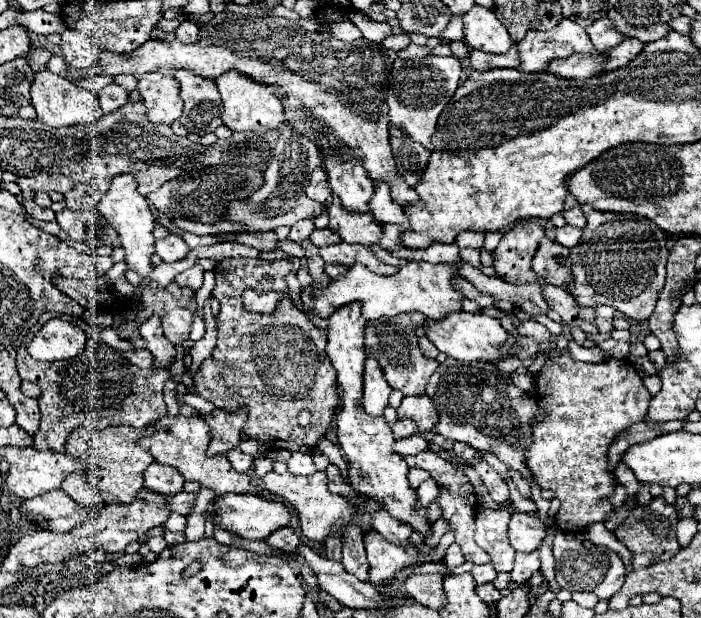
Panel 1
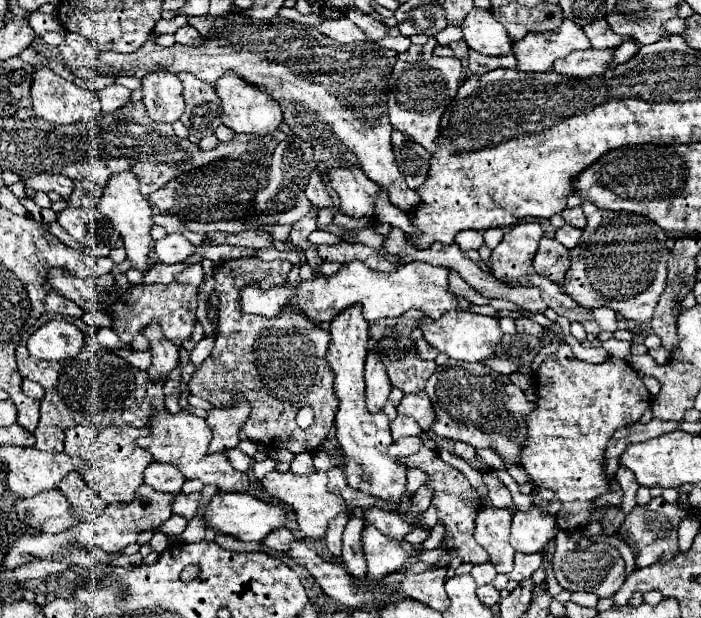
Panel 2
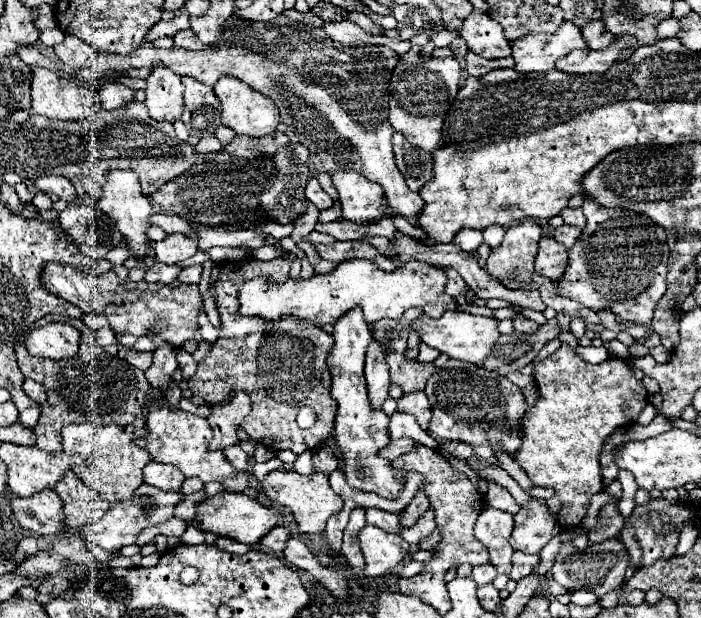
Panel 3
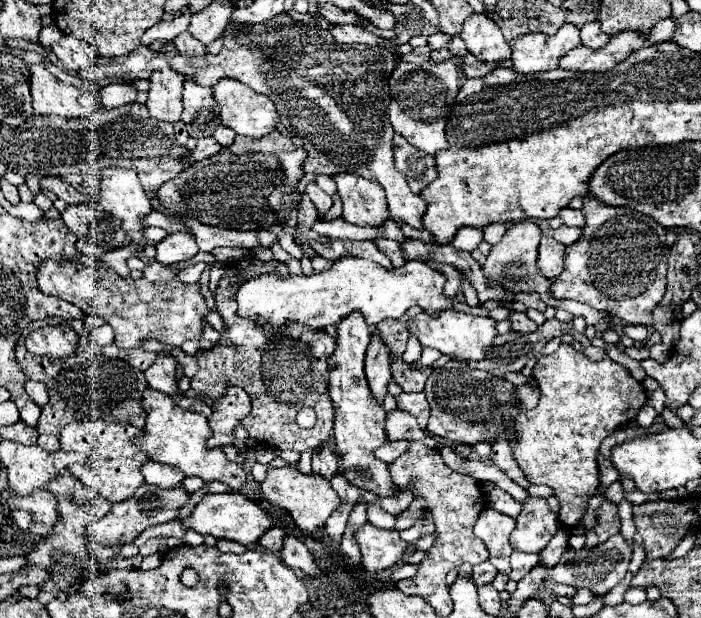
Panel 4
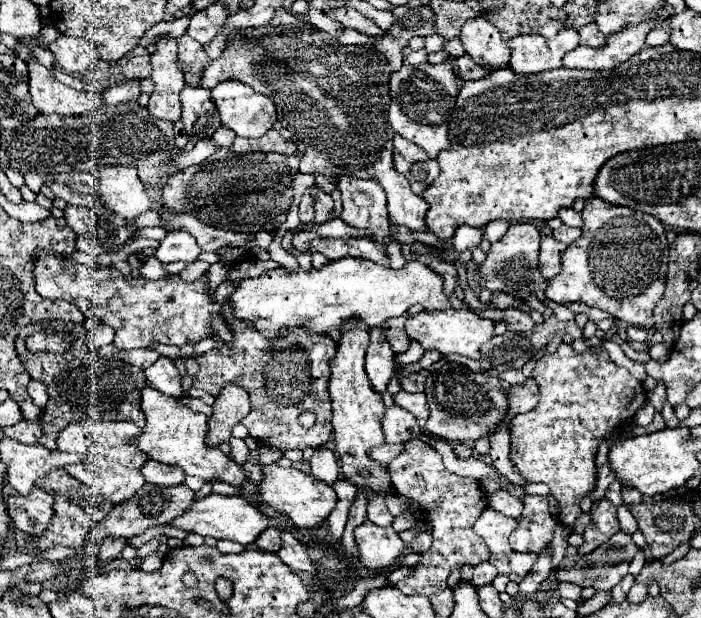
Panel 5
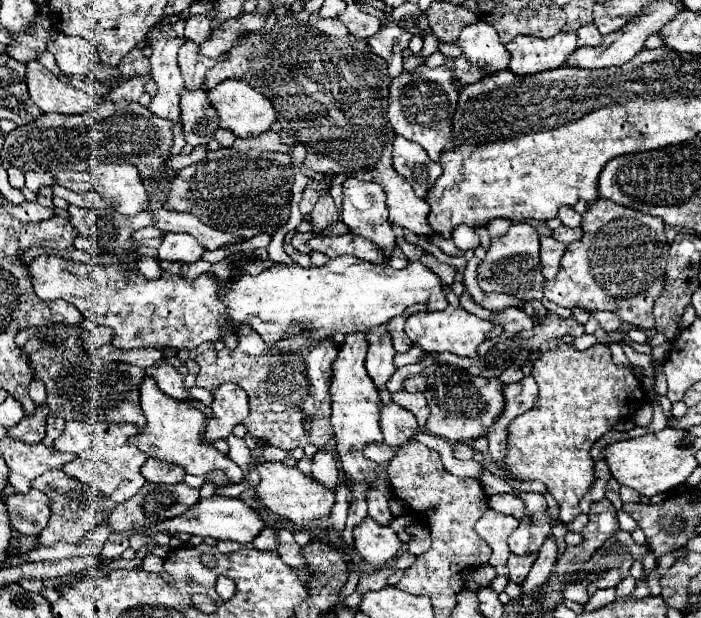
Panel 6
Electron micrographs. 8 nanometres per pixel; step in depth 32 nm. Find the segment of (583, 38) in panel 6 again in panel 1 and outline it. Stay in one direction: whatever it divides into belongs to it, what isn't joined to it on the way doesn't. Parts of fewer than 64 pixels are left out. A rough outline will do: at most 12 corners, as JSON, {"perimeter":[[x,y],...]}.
{"perimeter":[[608,18],[586,26],[596,50],[608,50],[624,40]]}

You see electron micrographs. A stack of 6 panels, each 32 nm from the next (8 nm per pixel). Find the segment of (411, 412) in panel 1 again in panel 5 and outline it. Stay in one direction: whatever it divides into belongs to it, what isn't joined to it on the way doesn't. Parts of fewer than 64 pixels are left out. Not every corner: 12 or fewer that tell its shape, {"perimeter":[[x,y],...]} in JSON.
{"perimeter":[[400,390],[394,402],[418,418],[424,430],[430,414],[424,394],[408,394]]}

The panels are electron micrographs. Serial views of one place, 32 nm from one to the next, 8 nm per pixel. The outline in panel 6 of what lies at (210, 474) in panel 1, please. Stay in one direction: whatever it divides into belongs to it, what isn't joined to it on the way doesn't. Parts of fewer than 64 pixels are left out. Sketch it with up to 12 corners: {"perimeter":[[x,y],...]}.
{"perimeter":[[140,384],[146,428],[134,444],[186,474],[242,470],[200,440],[204,412]]}

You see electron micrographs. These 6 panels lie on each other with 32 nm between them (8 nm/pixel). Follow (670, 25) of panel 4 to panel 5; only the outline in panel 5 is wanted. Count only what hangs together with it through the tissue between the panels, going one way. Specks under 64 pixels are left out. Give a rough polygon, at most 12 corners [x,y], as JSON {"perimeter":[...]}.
{"perimeter":[[670,19],[665,20],[646,37],[646,45],[658,47],[670,37]]}

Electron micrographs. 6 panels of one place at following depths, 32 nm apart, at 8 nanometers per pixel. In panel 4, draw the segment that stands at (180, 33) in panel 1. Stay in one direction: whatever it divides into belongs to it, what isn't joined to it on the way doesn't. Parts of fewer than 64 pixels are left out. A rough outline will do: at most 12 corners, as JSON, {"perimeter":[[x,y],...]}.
{"perimeter":[[190,32],[174,40],[186,60],[202,58],[206,46]]}

